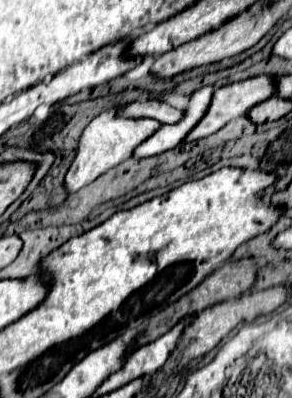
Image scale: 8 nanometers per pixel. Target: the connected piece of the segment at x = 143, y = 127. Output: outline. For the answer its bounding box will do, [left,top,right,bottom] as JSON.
[65,104,161,192]

